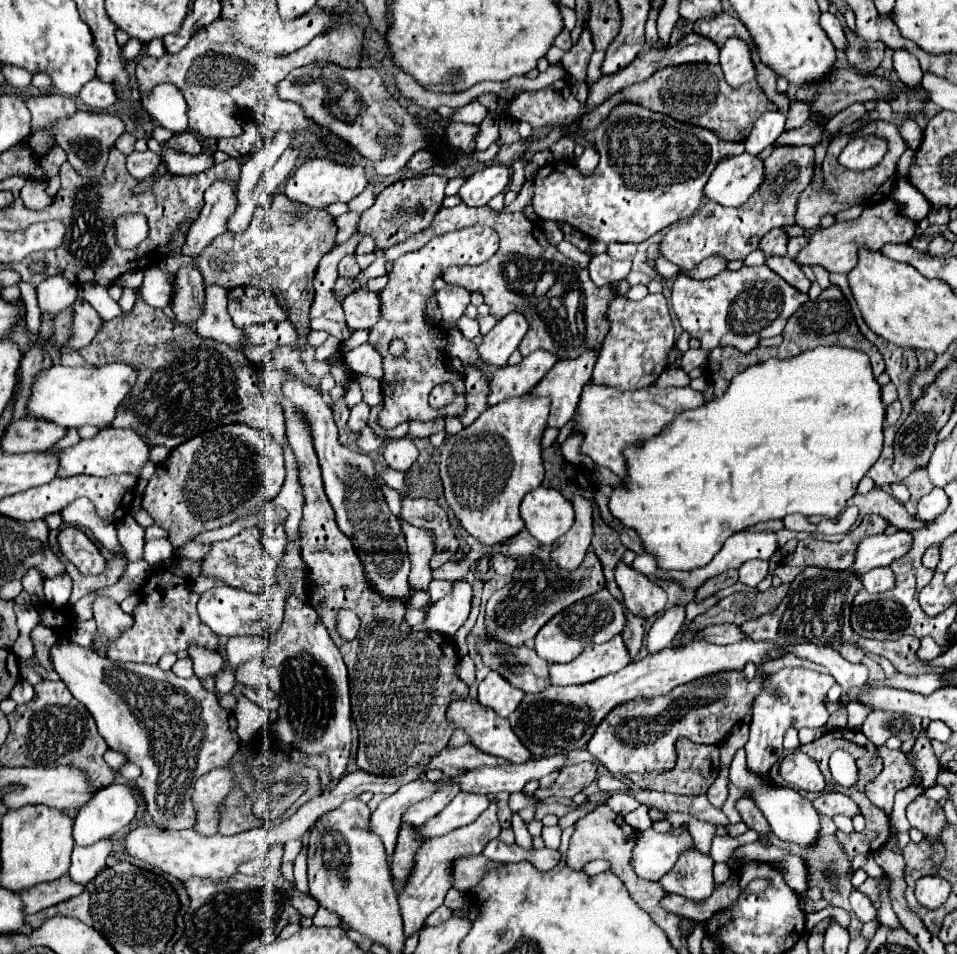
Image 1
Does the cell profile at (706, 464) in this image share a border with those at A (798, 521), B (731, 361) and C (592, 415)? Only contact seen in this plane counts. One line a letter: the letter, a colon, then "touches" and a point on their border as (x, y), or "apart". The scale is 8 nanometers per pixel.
A: touches (796, 513)
B: touches (734, 375)
C: touches (654, 436)

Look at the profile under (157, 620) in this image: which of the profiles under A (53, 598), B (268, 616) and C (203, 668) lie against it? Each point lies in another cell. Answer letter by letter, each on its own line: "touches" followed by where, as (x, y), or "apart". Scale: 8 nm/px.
A: apart
B: touches (201, 620)
C: touches (202, 645)

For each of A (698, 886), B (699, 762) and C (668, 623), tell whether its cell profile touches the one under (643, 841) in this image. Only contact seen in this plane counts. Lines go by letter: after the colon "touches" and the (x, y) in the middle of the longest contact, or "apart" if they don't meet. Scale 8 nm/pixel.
A: touches (675, 861)
B: apart
C: apart

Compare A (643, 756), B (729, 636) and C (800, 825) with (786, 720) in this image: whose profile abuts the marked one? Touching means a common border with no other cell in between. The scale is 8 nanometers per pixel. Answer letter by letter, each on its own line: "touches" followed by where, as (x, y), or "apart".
A: touches (756, 695)
B: apart
C: touches (749, 767)

